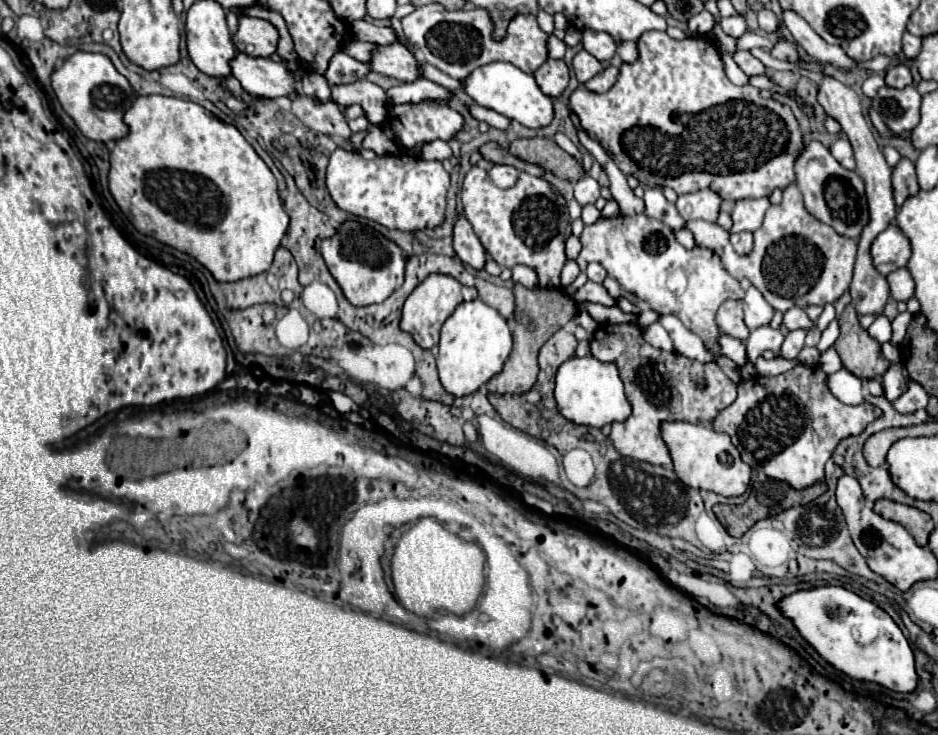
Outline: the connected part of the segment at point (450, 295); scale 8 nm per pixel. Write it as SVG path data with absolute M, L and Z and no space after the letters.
M430 274L424 282L420 282L412 294L406 298L404 308L402 308L402 322L400 328L408 332L414 342L422 348L432 348L440 340L440 328L444 320L456 310L460 302L474 300L478 295L475 287L468 287L460 284L456 278L446 276L446 274Z

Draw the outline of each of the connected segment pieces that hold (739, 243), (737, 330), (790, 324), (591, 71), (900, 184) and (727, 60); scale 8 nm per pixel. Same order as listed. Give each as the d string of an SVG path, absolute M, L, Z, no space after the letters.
M750 232L732 234L732 236L730 236L730 242L732 242L732 246L734 246L736 254L740 254L740 256L750 254L750 252L752 252L752 248L754 248L754 236L752 236Z
M726 300L718 314L716 314L716 324L722 332L730 332L730 336L740 338L742 342L746 342L750 330L746 328L744 320L742 320L742 302L740 300Z
M790 308L786 314L784 314L784 326L788 328L788 330L800 330L800 328L806 328L806 330L810 330L810 328L814 328L816 326L816 322L812 320L812 318L808 318L808 314L802 310L802 308Z
M580 50L580 52L574 56L572 66L574 66L576 78L578 78L580 84L588 82L592 76L596 76L598 72L604 70L604 66L602 66L602 64L600 64L592 54L588 54L586 50Z
M906 158L900 160L900 164L892 172L892 186L894 186L894 200L896 208L902 208L902 204L914 196L914 192L920 192L914 164Z
M724 56L724 68L726 68L726 76L734 82L734 84L738 84L738 86L744 86L744 84L748 84L748 76L738 68L738 64L734 64L734 60L732 60L732 56Z

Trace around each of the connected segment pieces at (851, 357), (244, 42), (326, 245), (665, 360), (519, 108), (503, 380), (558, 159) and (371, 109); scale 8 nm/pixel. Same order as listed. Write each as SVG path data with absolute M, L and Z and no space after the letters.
M846 306L840 316L840 336L834 342L834 350L838 352L846 370L862 380L872 380L882 376L890 362L882 356L880 344L868 336L868 332L858 324L858 314L854 306Z
M240 16L240 26L232 42L252 58L268 58L278 48L278 30L268 20Z
M354 220L344 222L342 230L336 232L336 236L322 242L322 258L330 274L342 288L346 300L354 306L382 302L404 282L406 256L402 254L402 250L374 228L362 226Z
M600 324L600 328L594 332L594 338L590 340L590 348L598 360L614 362L618 366L620 378L622 378L624 388L626 388L626 396L628 396L630 406L632 406L632 414L628 420L612 424L610 440L622 456L628 456L634 460L642 460L642 462L656 464L656 466L670 466L672 460L670 460L668 448L660 436L660 424L684 420L684 414L690 412L688 408L684 408L688 402L692 402L692 420L686 420L686 422L712 424L714 416L718 416L718 412L722 412L722 408L728 408L734 402L734 396L738 394L736 392L738 386L722 372L722 368L718 368L718 364L702 364L698 360L678 356L676 352L668 354L664 350L658 350L642 338L642 330L636 324Z
M492 62L482 68L476 68L472 76L464 80L464 92L474 98L478 106L496 110L504 114L510 120L516 120L528 128L544 128L554 118L554 98L546 96L532 74L522 72L520 68L514 68L514 64L506 62Z
M516 284L514 296L516 296L516 320L514 320L514 328L512 328L514 348L510 352L510 358L508 358L504 370L498 376L494 376L494 380L490 380L486 384L488 392L496 392L496 394L524 394L524 392L528 392L536 384L536 376L540 370L538 368L538 352L540 352L542 344L556 330L560 330L568 320L572 320L572 316L578 312L576 302L562 288L528 290L520 284Z
M548 138L514 140L510 144L510 154L530 164L542 166L544 170L552 172L562 180L570 180L572 184L576 184L584 176L582 164L576 162L570 154L566 154L560 146L556 146L554 140L548 140Z
M358 80L346 86L332 86L332 100L340 106L360 104L372 126L378 126L386 118L386 92L370 80Z

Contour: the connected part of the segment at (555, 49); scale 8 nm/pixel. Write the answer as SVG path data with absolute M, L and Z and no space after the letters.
M552 34L548 38L548 56L550 58L564 58L564 52L566 52L566 44Z

